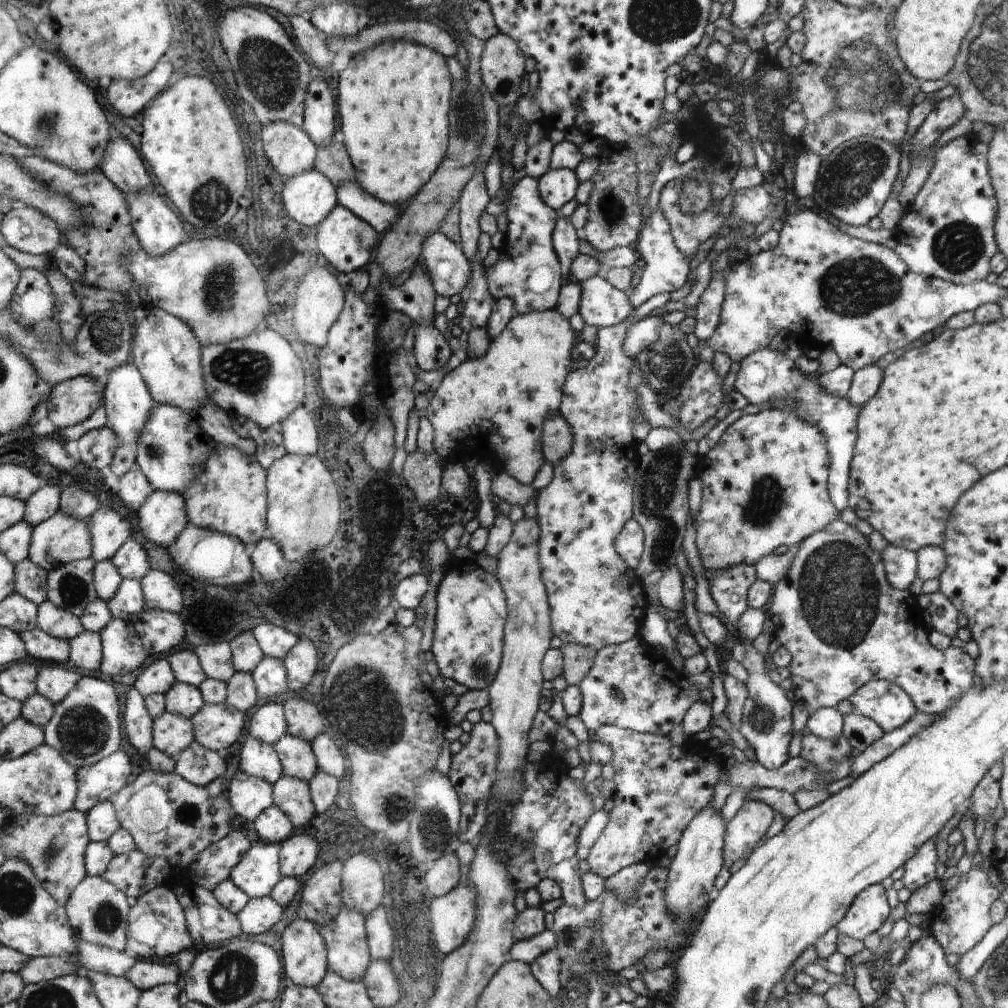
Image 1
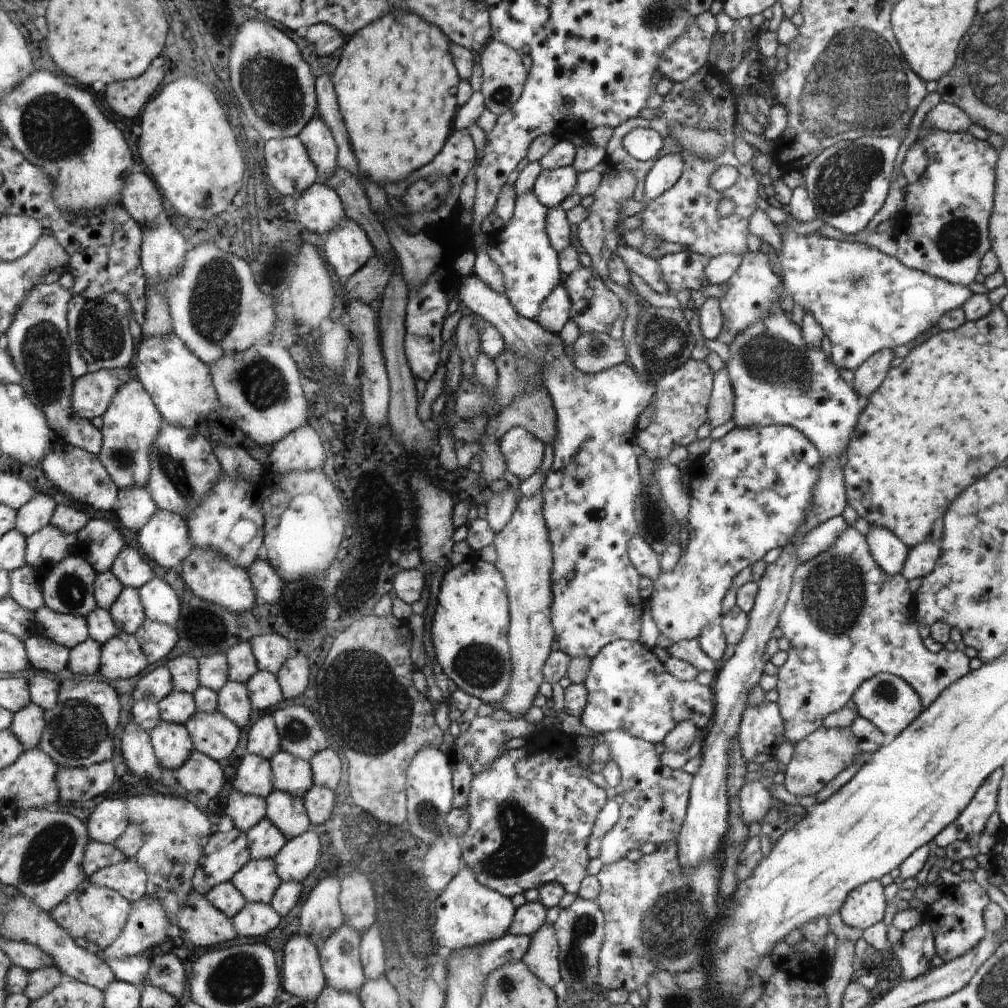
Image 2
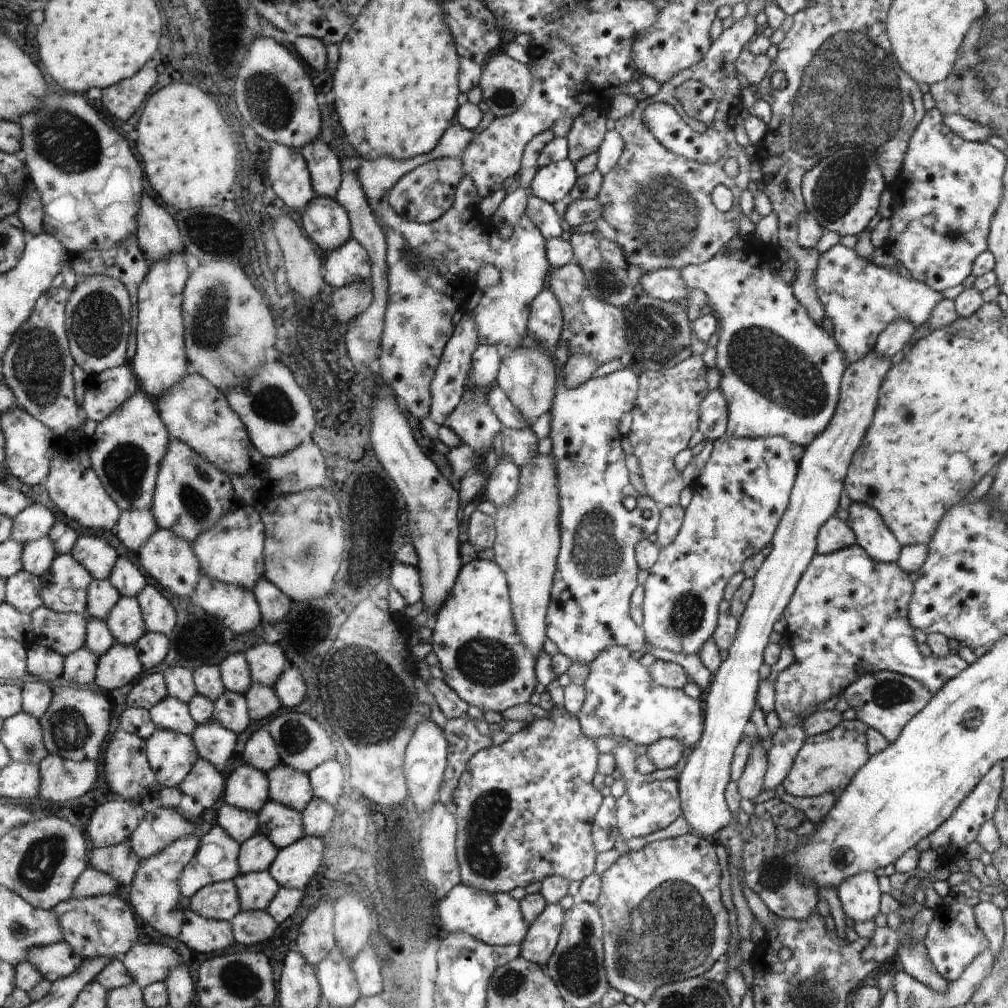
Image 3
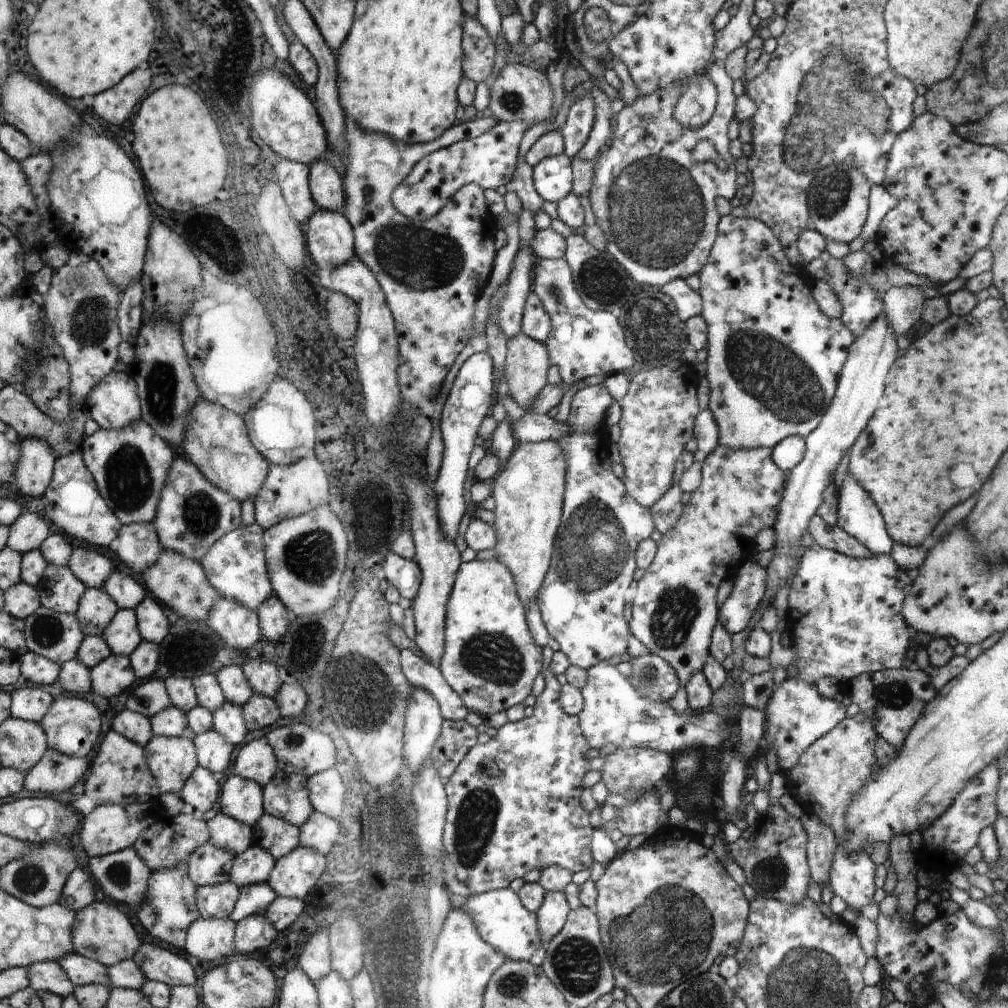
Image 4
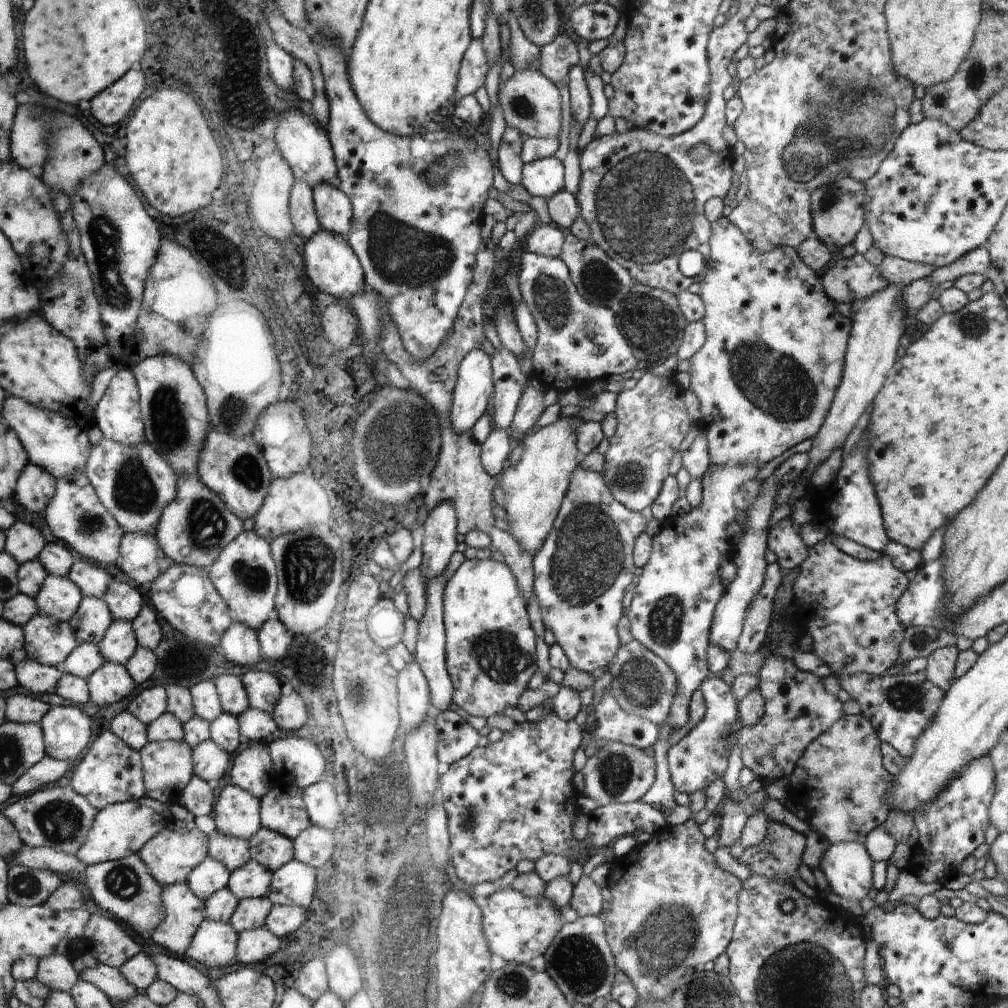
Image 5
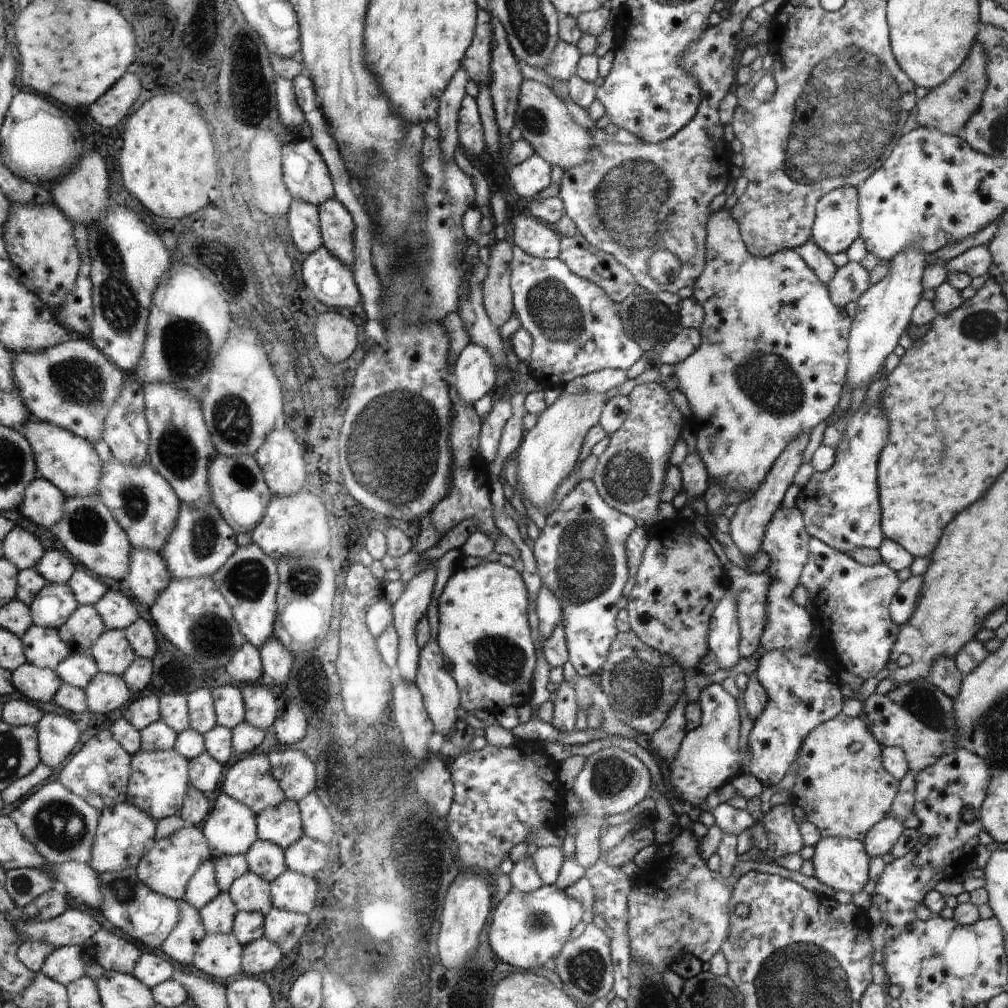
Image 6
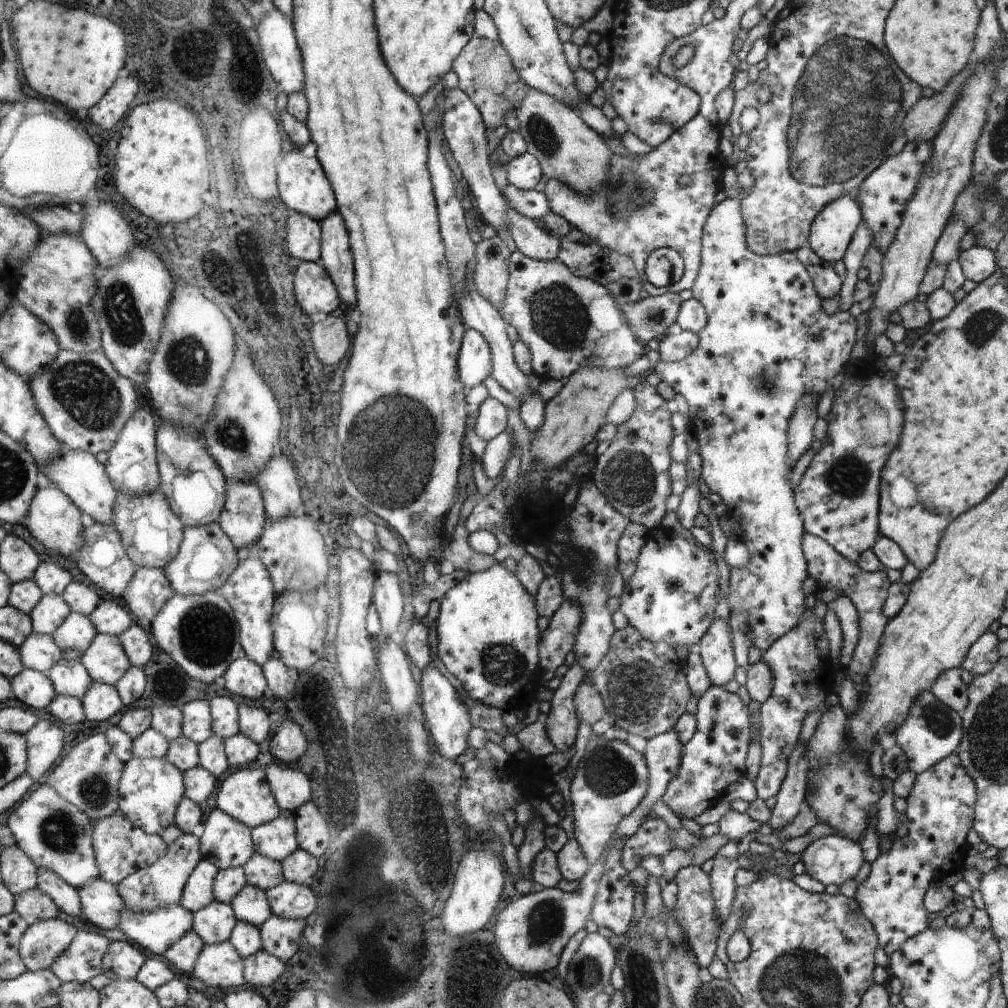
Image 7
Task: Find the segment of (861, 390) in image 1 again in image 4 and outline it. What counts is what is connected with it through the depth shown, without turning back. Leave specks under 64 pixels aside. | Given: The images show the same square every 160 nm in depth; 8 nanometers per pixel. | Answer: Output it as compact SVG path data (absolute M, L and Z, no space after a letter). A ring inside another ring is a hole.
M890 287L882 299L888 326L902 336L921 318L926 298L919 287Z

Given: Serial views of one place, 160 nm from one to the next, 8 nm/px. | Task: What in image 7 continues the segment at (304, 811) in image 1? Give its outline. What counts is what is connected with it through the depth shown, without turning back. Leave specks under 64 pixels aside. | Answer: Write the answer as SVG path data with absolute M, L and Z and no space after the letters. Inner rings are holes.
M255 853L244 866L247 884L263 889L264 892L272 887L278 887L284 881L283 865L271 857Z

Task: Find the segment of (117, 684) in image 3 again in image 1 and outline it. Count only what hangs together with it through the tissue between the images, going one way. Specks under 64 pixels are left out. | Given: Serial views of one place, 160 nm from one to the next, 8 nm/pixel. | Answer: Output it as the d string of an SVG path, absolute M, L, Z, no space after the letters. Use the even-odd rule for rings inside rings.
M113 618L99 635L102 637L103 664L100 670L108 676L124 676L138 670L148 658L141 631L133 623Z

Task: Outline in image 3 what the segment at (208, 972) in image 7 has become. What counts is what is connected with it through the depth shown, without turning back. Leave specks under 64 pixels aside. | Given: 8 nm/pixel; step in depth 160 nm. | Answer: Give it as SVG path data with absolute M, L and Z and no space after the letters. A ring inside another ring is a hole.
M189 908L185 912L182 932L178 936L194 952L214 954L234 944L233 926L228 921L217 921L200 916Z

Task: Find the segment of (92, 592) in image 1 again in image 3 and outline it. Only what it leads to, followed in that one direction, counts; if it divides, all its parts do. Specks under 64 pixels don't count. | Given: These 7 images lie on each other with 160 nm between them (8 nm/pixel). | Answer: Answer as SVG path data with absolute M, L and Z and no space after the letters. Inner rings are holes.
M71 553L60 555L48 576L41 576L44 583L44 607L55 613L85 615L87 592L94 582L87 571Z

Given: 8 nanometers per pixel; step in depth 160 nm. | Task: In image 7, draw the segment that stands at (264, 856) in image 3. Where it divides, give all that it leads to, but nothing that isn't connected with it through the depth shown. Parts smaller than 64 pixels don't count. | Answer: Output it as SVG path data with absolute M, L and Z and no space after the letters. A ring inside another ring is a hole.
M248 885L232 899L231 907L238 921L244 921L260 928L271 918L270 901L263 889Z

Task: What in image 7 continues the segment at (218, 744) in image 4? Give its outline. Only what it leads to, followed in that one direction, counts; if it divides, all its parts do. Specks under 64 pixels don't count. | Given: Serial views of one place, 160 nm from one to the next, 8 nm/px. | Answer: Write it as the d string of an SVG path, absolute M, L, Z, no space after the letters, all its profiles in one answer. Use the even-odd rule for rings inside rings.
M200 765L184 771L183 776L184 788L186 789L186 796L184 797L188 797L201 808L204 818L203 822L205 822L205 818L212 810L208 806L208 800L210 800L210 796L216 790L216 779Z

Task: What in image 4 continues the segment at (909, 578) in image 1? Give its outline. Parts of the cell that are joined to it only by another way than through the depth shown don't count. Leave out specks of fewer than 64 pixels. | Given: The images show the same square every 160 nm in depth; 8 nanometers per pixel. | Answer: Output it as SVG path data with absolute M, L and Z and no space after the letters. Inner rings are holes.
M847 472L837 491L839 504L836 525L850 536L857 538L874 555L890 555L896 542L892 540L890 533L887 531L886 521L864 487Z

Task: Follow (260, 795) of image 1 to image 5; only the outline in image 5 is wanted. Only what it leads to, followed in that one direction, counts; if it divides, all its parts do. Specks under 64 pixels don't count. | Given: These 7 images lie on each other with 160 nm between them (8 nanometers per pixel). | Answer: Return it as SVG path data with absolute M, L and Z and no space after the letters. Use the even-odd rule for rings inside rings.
M216 827L207 835L210 837L210 856L218 862L222 861L229 873L243 867L252 859L249 841L224 836Z

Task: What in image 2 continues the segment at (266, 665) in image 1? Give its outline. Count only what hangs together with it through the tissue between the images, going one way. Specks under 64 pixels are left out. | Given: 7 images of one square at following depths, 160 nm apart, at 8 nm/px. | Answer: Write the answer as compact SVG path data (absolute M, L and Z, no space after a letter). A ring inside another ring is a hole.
M256 671L246 682L251 705L256 710L274 708L284 700L280 685L275 674Z

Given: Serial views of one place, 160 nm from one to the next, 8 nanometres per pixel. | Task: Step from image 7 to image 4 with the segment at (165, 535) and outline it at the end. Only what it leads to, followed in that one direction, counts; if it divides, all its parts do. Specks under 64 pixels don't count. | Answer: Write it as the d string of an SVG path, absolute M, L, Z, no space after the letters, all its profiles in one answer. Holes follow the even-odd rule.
M143 422L121 429L103 429L81 440L80 456L95 477L99 492L108 508L122 525L152 523L157 514L161 493L174 464L171 446L157 435L151 425Z

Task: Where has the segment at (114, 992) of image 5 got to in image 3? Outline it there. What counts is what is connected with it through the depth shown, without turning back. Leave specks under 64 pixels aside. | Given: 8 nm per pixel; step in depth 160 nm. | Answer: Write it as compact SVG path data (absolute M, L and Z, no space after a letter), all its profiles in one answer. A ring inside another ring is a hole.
M64 940L62 943L51 944L48 947L36 947L29 955L29 960L36 965L51 983L70 976L83 959Z

